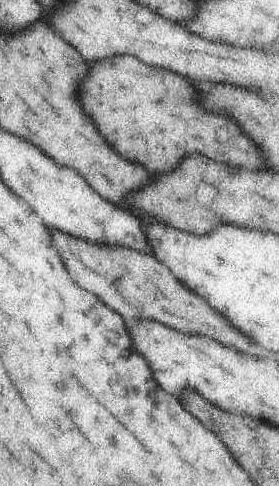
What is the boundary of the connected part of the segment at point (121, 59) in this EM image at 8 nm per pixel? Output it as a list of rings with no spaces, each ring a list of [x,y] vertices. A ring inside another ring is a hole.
[[[112,54],[94,61],[78,87],[80,105],[104,141],[120,157],[144,165],[150,173],[170,171],[184,155],[202,153],[208,159],[258,169],[262,163],[256,145],[234,121],[206,113],[198,105],[192,83],[172,71],[146,65],[131,54]]]

